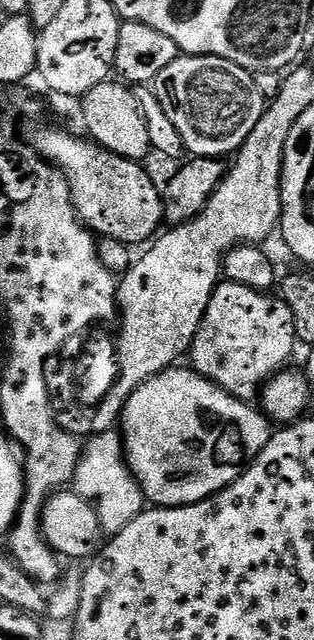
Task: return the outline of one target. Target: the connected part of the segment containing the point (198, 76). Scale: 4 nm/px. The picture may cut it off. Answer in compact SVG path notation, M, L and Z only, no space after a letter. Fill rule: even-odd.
M179 54L168 69L156 73L152 90L156 101L164 105L168 121L176 125L183 148L191 156L204 159L230 157L238 152L256 129L256 121L260 121L267 105L251 72L215 55Z

